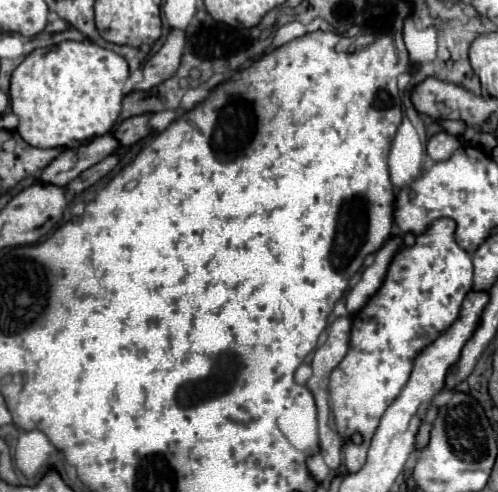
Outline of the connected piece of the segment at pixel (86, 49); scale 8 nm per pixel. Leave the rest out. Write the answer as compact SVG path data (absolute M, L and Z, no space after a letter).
M90 40L60 42L50 48L30 52L12 72L10 80L10 108L18 116L18 134L38 148L72 148L112 130L122 108L122 86L128 78L128 64L116 52L102 48Z

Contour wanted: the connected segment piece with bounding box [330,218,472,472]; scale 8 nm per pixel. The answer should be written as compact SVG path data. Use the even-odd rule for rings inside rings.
M440 218L416 238L414 246L400 248L382 288L352 316L350 350L330 374L336 432L344 440L342 450L350 472L364 466L378 422L406 384L414 356L456 320L460 304L472 288L472 258L454 242L454 226L454 220ZM354 432L364 438L360 446L350 442Z

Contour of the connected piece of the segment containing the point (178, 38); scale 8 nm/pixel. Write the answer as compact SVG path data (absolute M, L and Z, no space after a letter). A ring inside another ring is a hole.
M172 30L162 44L162 48L142 66L144 80L134 86L134 90L150 90L170 78L178 66L180 66L180 56L184 50L184 32L182 30Z

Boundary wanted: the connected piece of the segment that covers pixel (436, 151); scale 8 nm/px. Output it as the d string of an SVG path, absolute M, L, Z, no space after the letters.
M438 132L428 140L426 152L434 162L440 162L440 160L448 160L452 156L452 152L456 148L460 148L460 144L462 144L462 140L458 136L452 136L448 132Z

